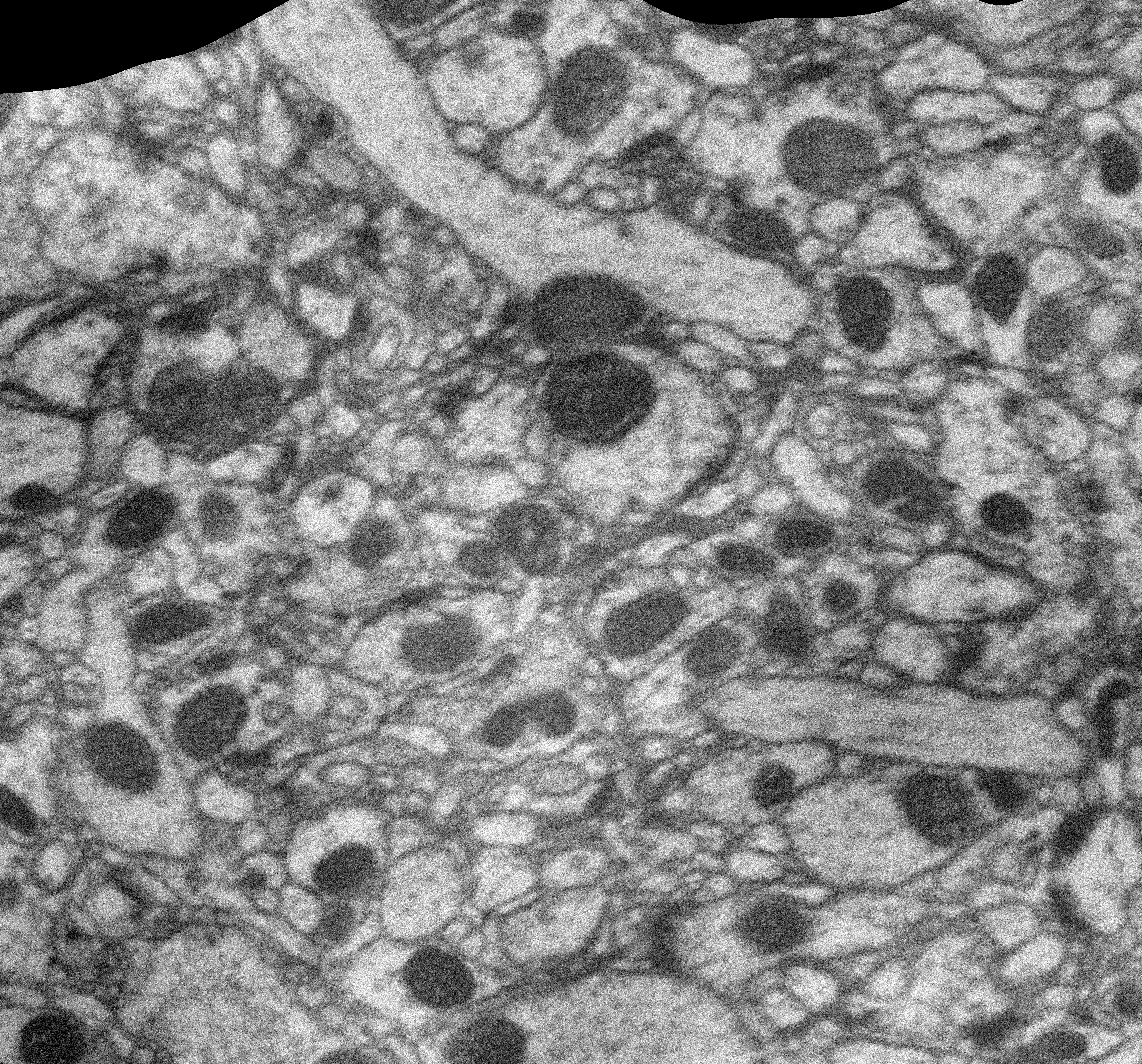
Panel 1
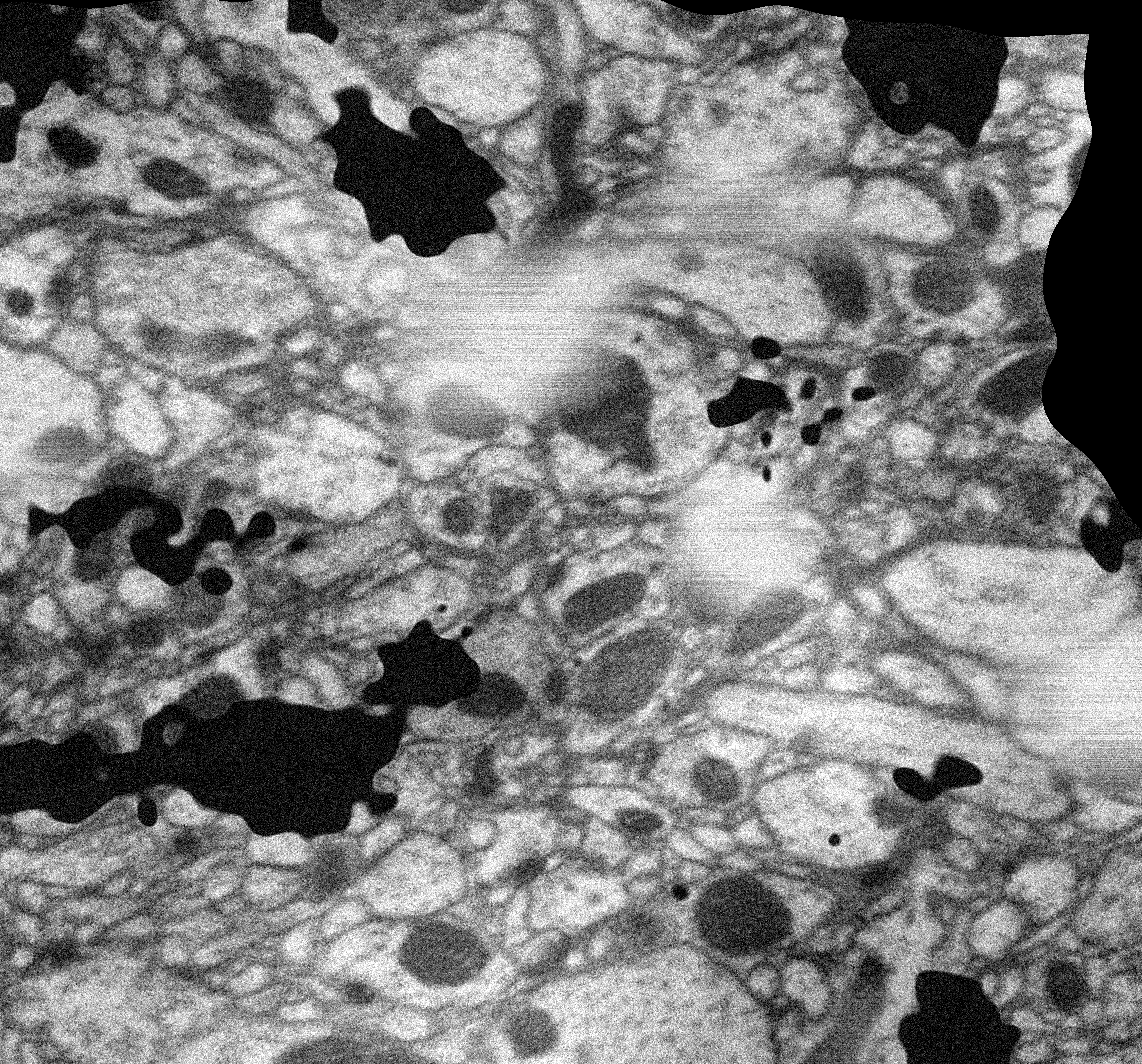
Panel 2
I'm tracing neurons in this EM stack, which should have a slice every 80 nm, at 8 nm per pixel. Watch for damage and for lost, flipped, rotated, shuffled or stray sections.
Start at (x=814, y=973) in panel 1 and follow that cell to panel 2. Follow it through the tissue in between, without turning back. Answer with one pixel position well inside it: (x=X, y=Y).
(x=806, y=984)

